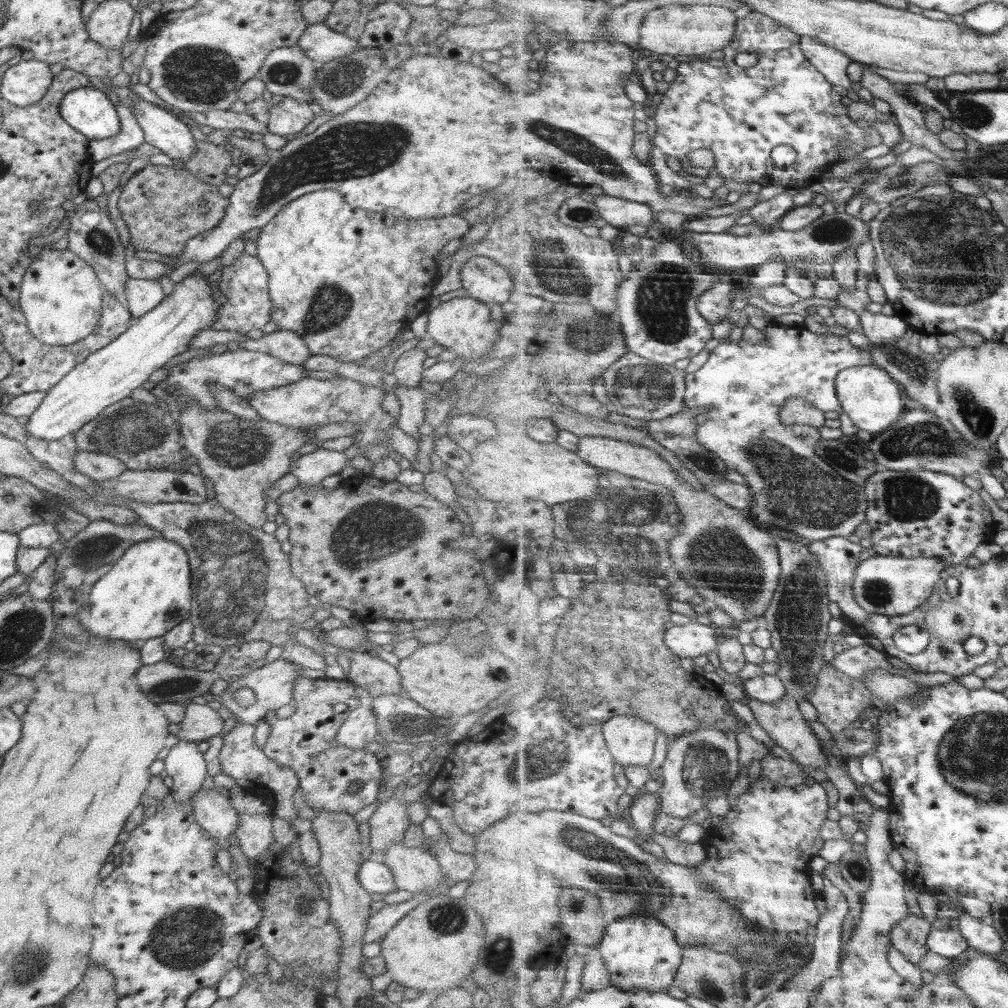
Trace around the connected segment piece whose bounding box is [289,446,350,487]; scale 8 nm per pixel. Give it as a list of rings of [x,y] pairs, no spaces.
[[[319,446],[315,451],[303,454],[292,461],[289,472],[294,474],[300,485],[306,487],[320,486],[326,476],[339,474],[349,464],[349,459],[338,450],[326,450]]]

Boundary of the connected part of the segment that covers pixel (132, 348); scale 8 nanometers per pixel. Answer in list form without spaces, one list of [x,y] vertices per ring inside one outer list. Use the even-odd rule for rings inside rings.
[[[195,273],[187,275],[182,283],[176,284],[174,292],[170,296],[165,296],[156,308],[141,316],[136,324],[128,327],[113,342],[90,354],[84,362],[76,365],[47,392],[42,403],[34,409],[29,420],[23,424],[28,436],[46,442],[61,440],[66,434],[75,433],[90,420],[94,420],[108,405],[130,397],[132,390],[141,387],[154,371],[161,369],[172,357],[190,349],[187,345],[192,338],[195,338],[194,334],[197,334],[198,329],[212,326],[212,321],[216,321],[216,311],[220,307],[214,298],[215,292],[210,287],[208,276]]]

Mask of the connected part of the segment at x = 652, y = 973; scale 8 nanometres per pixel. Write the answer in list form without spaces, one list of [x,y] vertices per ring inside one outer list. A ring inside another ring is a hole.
[[[646,910],[646,914],[632,914],[612,920],[601,942],[599,954],[606,960],[612,983],[618,988],[667,993],[677,984],[684,952],[686,947],[678,942],[678,934]]]

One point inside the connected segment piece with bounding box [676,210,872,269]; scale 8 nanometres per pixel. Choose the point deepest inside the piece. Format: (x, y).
(822, 242)

